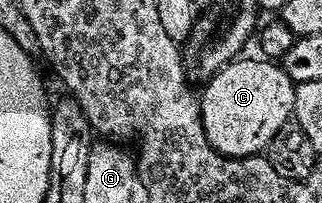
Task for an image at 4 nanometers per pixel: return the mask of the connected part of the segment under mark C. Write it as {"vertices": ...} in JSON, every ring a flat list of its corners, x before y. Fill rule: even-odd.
{"vertices":[[239,57,206,82,204,93,201,93,201,122,204,125,205,136,209,143,229,158,245,158,251,155,262,154,271,140,288,124,287,119,292,118,296,84,287,77,280,64,263,57,245,59]]}

